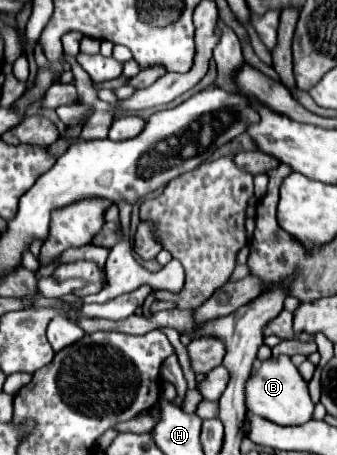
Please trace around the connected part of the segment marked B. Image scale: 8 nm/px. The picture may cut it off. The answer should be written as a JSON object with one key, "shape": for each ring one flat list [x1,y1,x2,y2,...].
{"shape":[[288,356,256,362,254,368,256,370,246,382,246,406,250,412,282,426,300,426,312,420,314,402,308,392,308,382,300,376,298,368,290,362]]}

